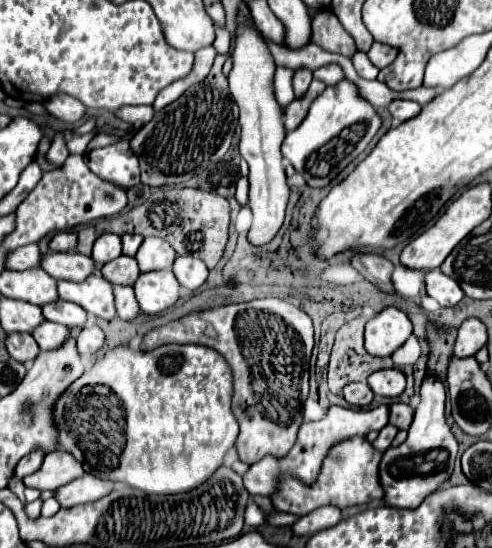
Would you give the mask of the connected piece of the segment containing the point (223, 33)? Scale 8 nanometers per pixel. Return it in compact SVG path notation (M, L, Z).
M215 25L215 41L213 41L213 47L219 51L219 53L227 53L229 51L229 41L231 41L231 35L227 29L219 29Z

